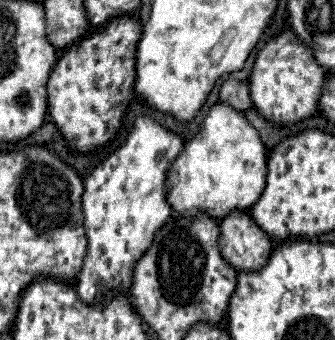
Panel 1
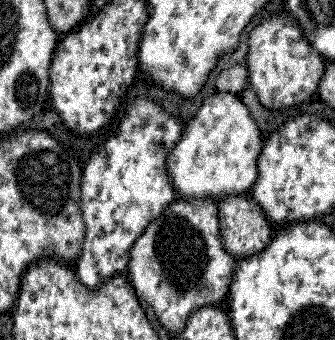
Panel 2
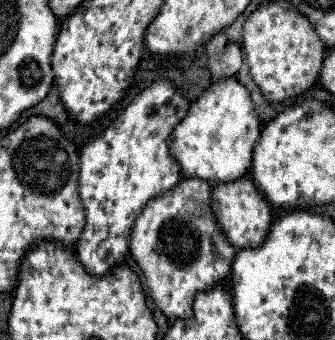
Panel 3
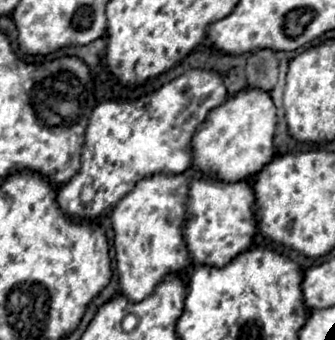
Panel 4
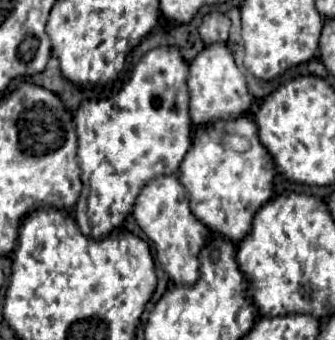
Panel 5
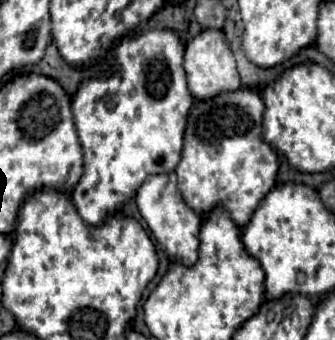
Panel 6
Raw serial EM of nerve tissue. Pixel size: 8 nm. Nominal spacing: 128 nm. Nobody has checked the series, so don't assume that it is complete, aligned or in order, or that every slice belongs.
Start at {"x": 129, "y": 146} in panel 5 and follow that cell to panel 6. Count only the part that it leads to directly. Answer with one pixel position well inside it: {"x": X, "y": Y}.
{"x": 131, "y": 123}

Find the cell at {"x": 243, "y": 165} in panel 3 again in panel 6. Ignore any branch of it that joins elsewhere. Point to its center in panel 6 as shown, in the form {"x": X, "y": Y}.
{"x": 211, "y": 68}

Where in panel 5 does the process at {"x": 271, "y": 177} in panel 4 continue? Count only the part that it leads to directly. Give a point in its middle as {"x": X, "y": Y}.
{"x": 307, "y": 127}

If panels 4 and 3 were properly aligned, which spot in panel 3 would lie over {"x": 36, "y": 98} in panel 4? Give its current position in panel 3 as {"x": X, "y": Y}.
{"x": 19, "y": 155}

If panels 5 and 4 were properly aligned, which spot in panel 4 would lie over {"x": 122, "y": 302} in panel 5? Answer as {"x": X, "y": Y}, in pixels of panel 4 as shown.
{"x": 74, "y": 274}

